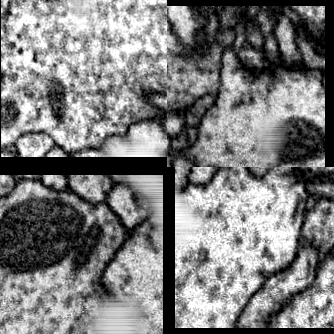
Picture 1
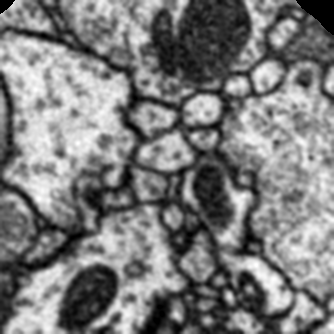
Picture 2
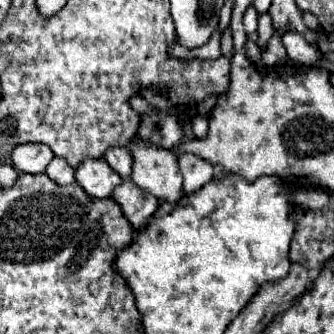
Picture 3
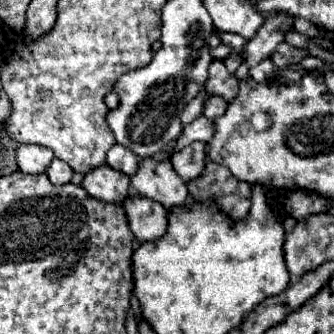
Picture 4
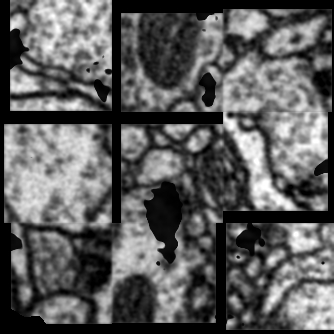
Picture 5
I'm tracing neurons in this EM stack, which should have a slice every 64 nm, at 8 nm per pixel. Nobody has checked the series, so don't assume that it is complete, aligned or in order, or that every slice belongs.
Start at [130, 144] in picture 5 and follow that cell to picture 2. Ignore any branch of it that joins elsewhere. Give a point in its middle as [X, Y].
[149, 118]

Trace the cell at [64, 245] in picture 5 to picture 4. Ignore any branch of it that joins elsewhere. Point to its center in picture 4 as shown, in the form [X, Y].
[319, 238]

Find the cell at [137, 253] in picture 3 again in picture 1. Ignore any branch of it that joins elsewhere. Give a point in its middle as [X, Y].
[196, 261]

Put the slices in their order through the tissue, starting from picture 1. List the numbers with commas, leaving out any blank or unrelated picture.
1, 3, 2, 4, 5

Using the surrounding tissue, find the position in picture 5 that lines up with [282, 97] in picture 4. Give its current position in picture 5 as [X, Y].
[181, 288]

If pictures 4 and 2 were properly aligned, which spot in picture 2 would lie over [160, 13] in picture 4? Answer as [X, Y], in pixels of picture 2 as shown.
[284, 267]

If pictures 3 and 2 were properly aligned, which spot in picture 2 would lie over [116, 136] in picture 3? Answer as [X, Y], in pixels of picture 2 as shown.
[225, 151]

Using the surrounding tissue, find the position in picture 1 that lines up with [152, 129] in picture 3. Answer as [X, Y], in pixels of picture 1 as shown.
[152, 119]

